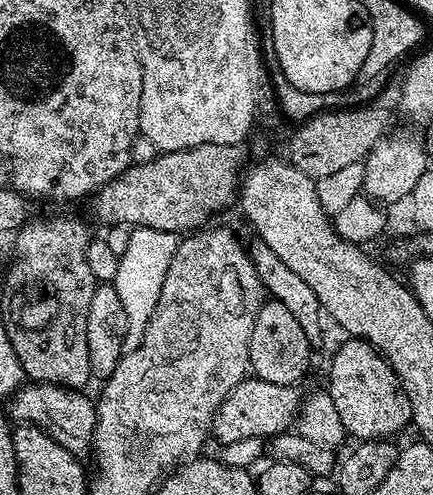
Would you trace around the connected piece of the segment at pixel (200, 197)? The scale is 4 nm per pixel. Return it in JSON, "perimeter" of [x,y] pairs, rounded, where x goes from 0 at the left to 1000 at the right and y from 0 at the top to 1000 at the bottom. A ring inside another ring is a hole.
{"perimeter":[[[480,289],[430,305],[386,305],[356,337],[298,335],[268,366],[236,380],[233,434],[261,451],[436,471],[462,461],[480,426],[540,400],[538,313],[515,289]]]}

